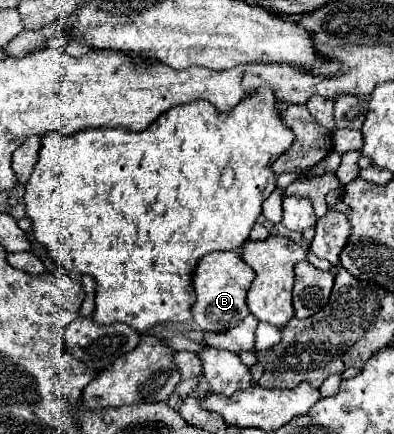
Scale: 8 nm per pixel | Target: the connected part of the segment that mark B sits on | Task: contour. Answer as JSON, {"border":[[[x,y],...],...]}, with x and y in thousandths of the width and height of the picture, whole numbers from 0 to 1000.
{"border":[[[604,581],[523,585],[487,631],[497,696],[487,700],[492,742],[523,765],[574,765],[604,751],[635,719],[624,710],[624,673],[645,645],[645,622],[619,608]]]}

